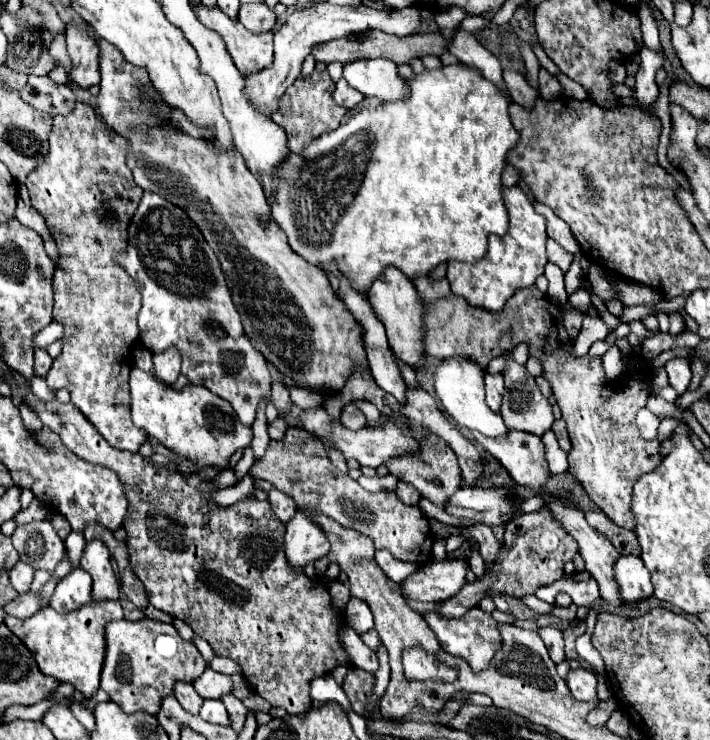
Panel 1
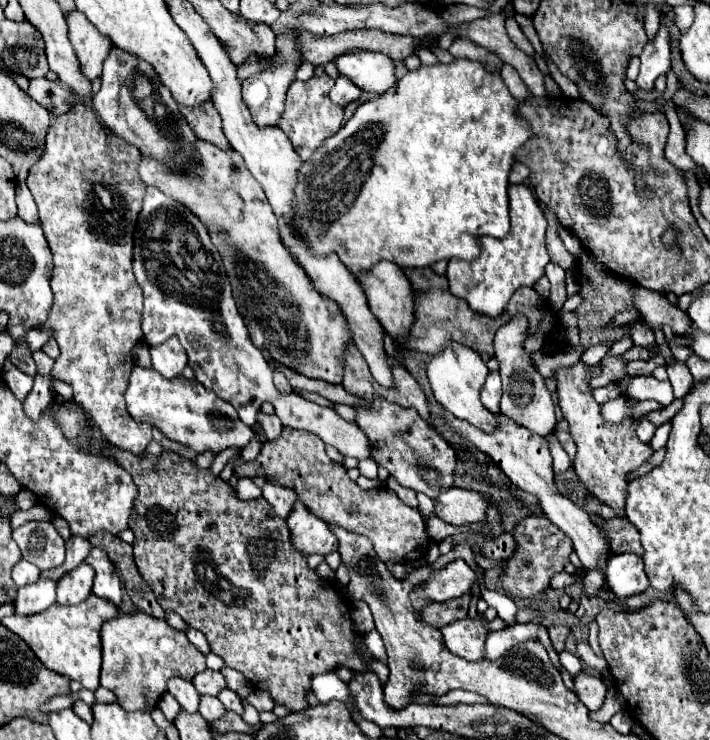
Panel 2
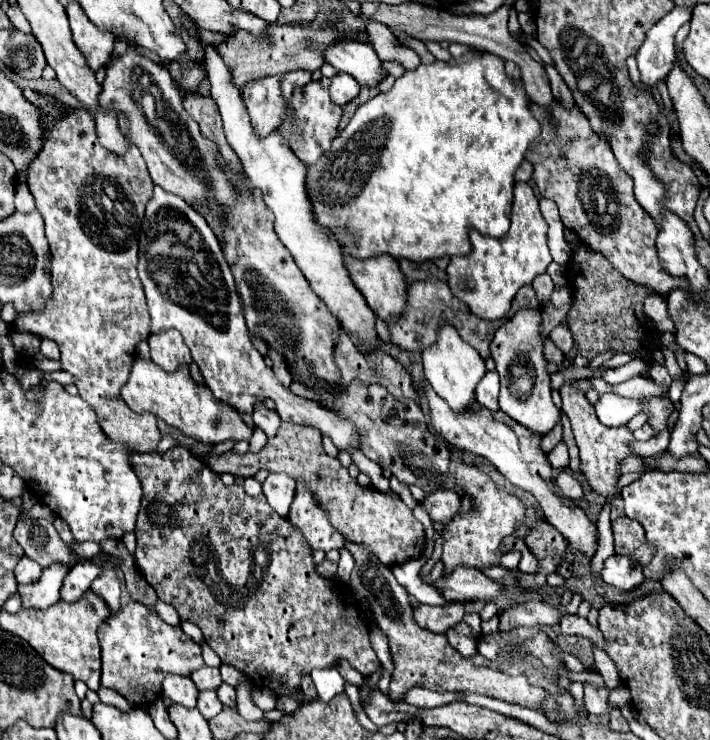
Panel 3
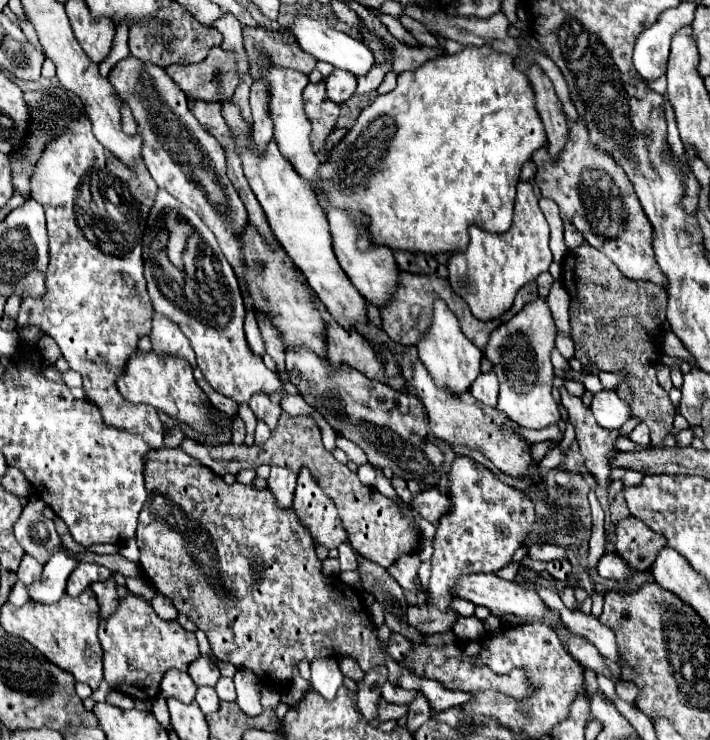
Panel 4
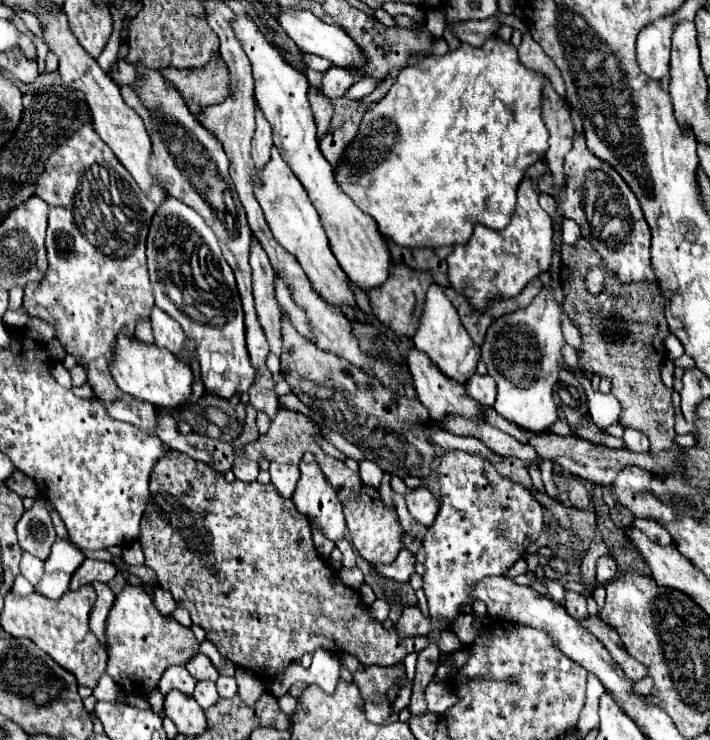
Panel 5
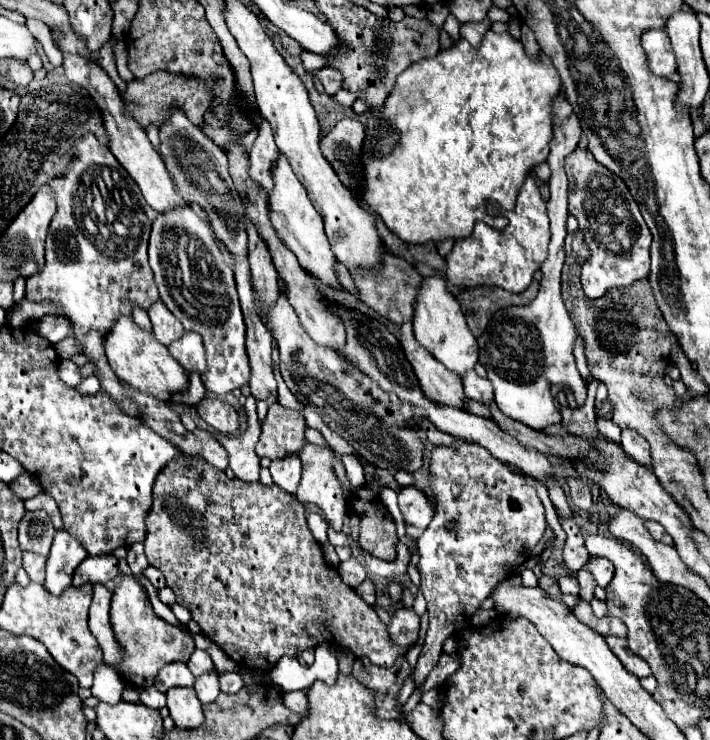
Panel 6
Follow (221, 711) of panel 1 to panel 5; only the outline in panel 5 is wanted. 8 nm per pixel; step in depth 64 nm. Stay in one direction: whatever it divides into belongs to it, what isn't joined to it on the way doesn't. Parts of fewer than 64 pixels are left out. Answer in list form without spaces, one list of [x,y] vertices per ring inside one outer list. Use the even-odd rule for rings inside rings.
[[[198,682],[196,690],[194,690],[194,698],[204,710],[208,710],[210,706],[214,706],[218,702],[220,696],[216,692],[216,684],[214,682]]]

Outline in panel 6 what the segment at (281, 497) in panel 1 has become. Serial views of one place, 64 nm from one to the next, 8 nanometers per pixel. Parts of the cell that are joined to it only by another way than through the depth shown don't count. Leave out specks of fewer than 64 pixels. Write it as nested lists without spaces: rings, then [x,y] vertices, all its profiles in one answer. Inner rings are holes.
[[[290,456],[284,460],[276,460],[270,464],[270,474],[276,486],[280,486],[282,490],[294,494],[300,482],[300,458],[298,456]]]

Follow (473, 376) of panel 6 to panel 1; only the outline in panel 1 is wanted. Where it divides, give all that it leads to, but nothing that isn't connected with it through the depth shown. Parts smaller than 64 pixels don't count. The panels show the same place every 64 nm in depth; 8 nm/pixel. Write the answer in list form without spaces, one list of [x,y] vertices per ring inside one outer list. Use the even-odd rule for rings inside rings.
[[[488,374],[486,376],[486,404],[492,408],[492,412],[500,410],[502,394],[504,394],[502,374]]]

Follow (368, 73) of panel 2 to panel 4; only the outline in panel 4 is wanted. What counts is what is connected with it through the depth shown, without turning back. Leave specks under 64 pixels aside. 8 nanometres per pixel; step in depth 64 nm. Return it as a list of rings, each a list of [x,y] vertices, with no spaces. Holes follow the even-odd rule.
[[[298,14],[294,18],[294,24],[290,26],[290,30],[296,34],[298,44],[300,44],[300,48],[304,52],[310,52],[312,56],[316,56],[322,62],[330,62],[338,70],[352,72],[354,76],[366,76],[370,72],[370,68],[374,66],[374,54],[372,54],[372,50],[364,42],[354,40],[348,34],[342,34],[342,32],[338,32],[334,28],[328,28],[322,22],[310,18],[308,14],[304,14],[304,16]]]

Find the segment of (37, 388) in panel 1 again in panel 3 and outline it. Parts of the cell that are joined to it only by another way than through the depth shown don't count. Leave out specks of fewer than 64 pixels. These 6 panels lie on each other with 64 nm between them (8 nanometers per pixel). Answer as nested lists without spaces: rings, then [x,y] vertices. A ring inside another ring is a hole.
[[[59,370],[56,372],[46,374],[41,380],[40,385],[45,386],[51,381],[57,381],[62,385],[69,385],[74,383],[74,378],[71,374],[68,374],[68,372]]]

